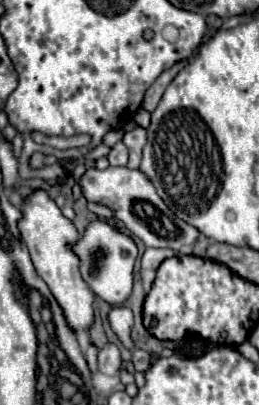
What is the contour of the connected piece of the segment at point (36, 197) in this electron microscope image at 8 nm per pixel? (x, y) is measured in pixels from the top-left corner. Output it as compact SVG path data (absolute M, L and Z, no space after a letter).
M36 189L30 195L24 195L20 211L22 211L22 219L18 219L18 229L20 229L22 241L26 243L26 247L30 251L30 257L32 257L32 263L34 263L38 275L46 281L52 295L64 309L64 315L66 315L70 327L74 331L78 331L78 329L88 331L90 325L94 323L94 311L92 311L94 293L82 279L78 255L74 255L74 251L72 251L72 245L80 237L78 229L74 227L74 223L70 219L66 219L62 215L60 207L54 203L54 199L50 199L50 195L44 189Z

